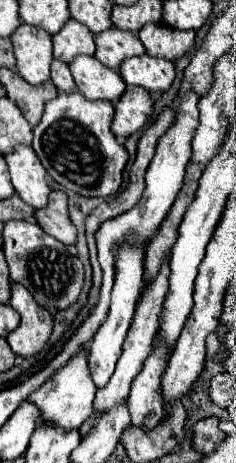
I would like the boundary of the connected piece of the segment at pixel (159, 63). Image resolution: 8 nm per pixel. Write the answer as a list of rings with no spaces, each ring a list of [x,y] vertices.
[[[149,54],[127,58],[119,74],[123,76],[127,86],[139,86],[147,92],[163,94],[175,80],[175,64],[163,58],[153,58]]]

